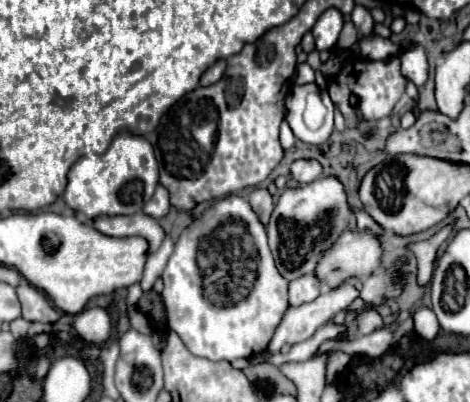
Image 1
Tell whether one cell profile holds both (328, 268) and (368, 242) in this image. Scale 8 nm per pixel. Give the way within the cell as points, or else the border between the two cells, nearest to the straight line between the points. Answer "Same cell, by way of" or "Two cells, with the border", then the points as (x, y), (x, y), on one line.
Same cell, by way of (347, 256)

